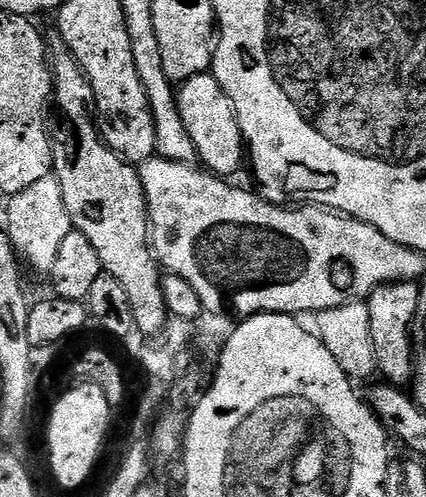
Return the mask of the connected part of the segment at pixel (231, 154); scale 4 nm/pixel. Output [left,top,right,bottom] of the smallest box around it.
[176,74,246,178]

